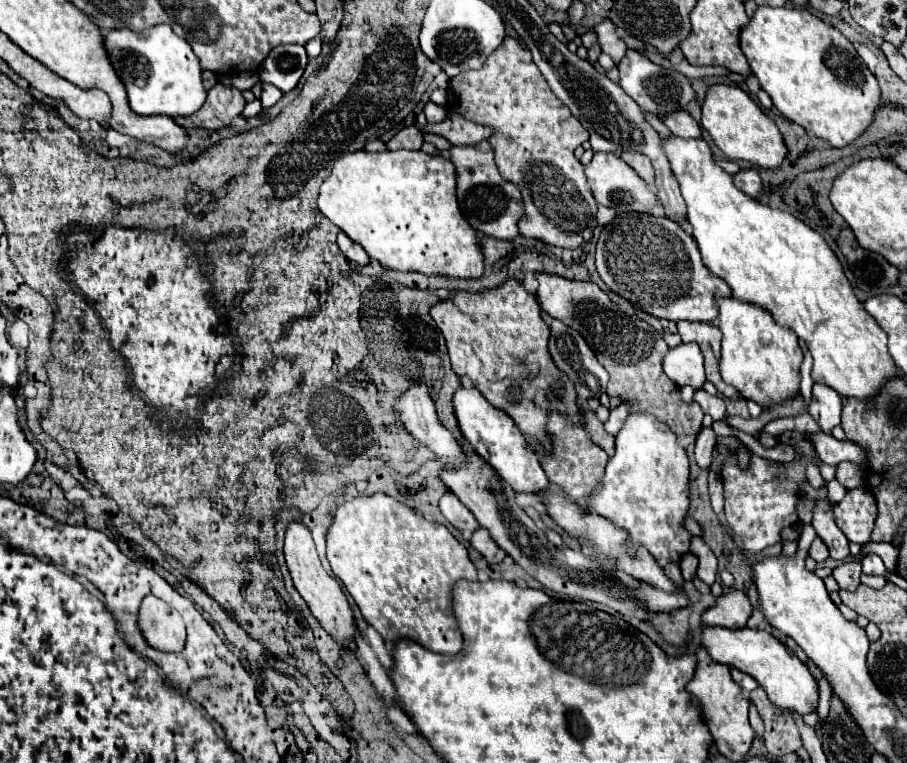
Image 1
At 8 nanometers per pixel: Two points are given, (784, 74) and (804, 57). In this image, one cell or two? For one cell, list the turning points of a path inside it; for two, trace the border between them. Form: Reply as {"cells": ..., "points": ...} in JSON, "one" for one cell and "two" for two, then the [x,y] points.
{"cells":"one","points":[[795,69]]}

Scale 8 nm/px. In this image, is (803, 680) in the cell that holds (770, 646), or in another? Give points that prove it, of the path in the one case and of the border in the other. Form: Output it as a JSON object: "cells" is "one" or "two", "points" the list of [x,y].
{"cells":"one","points":[[788,666]]}

